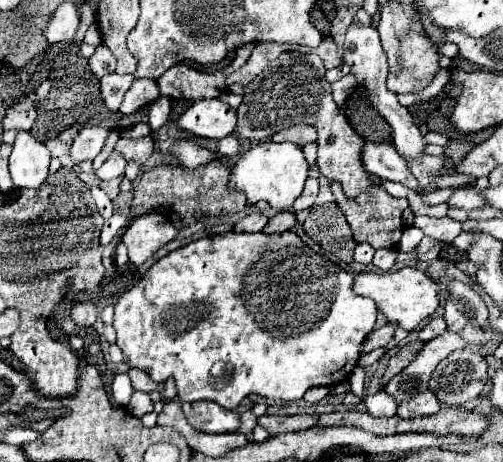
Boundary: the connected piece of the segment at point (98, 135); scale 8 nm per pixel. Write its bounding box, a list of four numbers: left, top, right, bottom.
[70,126,108,164]

